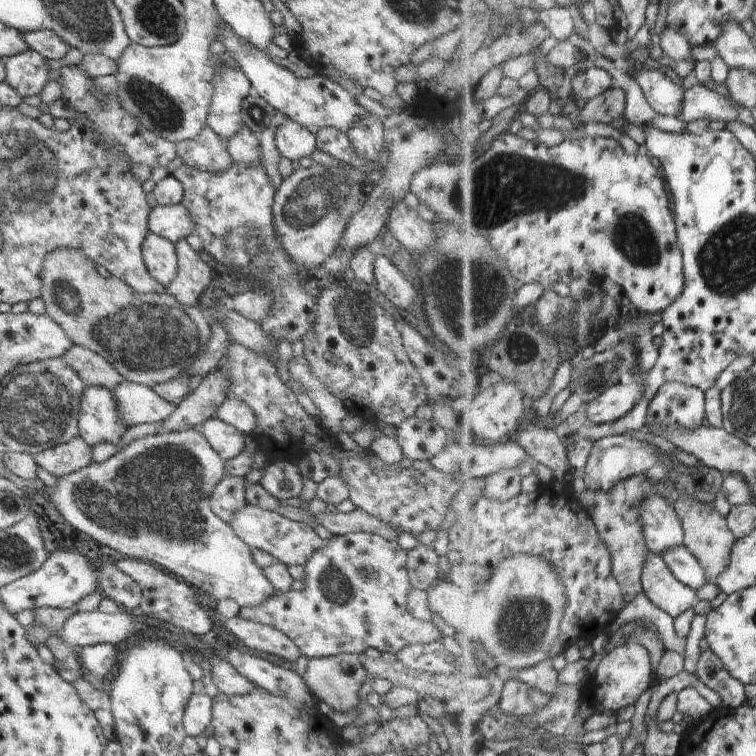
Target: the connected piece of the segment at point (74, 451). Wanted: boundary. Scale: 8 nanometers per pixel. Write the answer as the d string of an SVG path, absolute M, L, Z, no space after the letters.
M80 436L74 437L70 442L47 447L31 457L55 477L61 477L71 472L87 467L91 462L92 447Z

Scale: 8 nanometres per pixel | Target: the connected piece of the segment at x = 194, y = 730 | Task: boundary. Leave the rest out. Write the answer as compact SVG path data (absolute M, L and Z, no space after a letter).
M195 694L190 697L183 716L183 727L187 736L202 735L213 717L213 698L207 694Z

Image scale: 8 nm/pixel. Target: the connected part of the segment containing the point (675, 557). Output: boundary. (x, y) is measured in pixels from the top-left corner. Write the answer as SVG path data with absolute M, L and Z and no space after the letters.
M686 545L668 549L661 555L670 565L672 572L675 572L684 584L691 586L694 590L700 590L704 584L712 582L701 560L698 560Z

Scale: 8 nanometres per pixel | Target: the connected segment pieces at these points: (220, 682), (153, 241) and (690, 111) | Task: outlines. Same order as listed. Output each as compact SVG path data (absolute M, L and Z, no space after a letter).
M214 657L211 660L210 677L219 694L228 697L244 696L254 690L255 684L242 676L232 665Z
M149 232L141 246L141 251L148 272L167 288L177 273L175 244Z
M700 83L685 92L679 117L687 124L700 119L722 120L726 123L734 118L739 119L736 108L728 102L728 98Z

